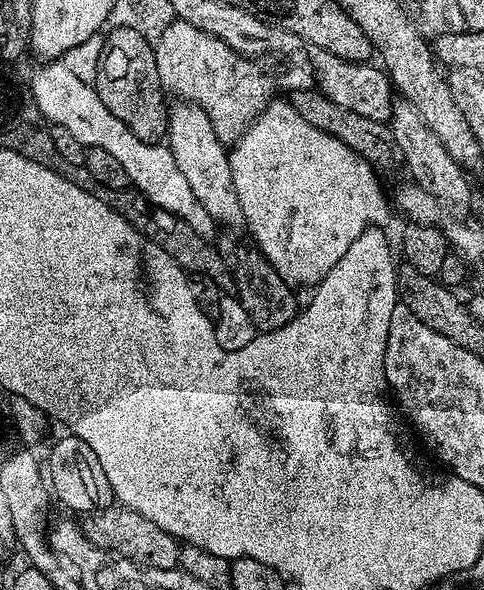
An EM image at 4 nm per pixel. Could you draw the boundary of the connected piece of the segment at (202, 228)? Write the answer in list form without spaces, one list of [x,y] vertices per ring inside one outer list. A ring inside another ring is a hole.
[[[63,63],[41,65],[44,66],[30,80],[30,92],[45,122],[66,127],[66,131],[70,131],[70,135],[74,135],[74,139],[85,147],[102,147],[102,151],[110,151],[110,155],[114,155],[114,159],[118,159],[118,164],[126,170],[131,188],[148,198],[152,205],[170,211],[194,227],[198,235],[211,238],[212,232],[217,232],[218,226],[210,211],[198,203],[186,175],[182,175],[178,163],[174,163],[174,155],[167,144],[142,143],[142,139],[138,139],[138,135],[134,135],[122,119],[110,115],[110,107],[102,103],[95,88],[89,82],[77,79]]]

